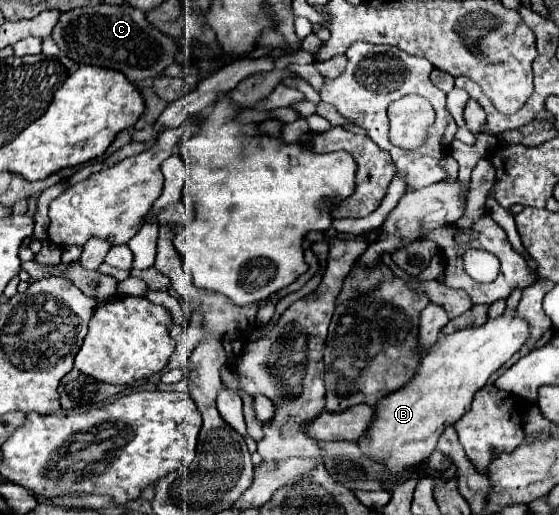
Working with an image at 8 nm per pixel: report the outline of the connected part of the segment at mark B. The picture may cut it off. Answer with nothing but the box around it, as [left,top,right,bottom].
[358,313,528,477]

